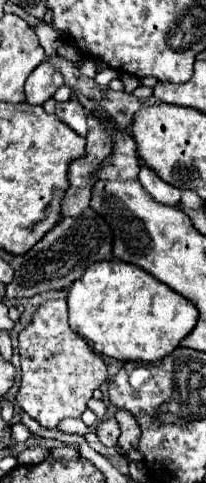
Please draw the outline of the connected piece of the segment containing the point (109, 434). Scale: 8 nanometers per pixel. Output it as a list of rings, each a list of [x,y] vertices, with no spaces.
[[[109,418],[109,420],[103,420],[99,426],[97,426],[97,438],[103,446],[115,446],[117,444],[117,438],[119,438],[119,428],[117,428],[117,420],[115,418]]]

